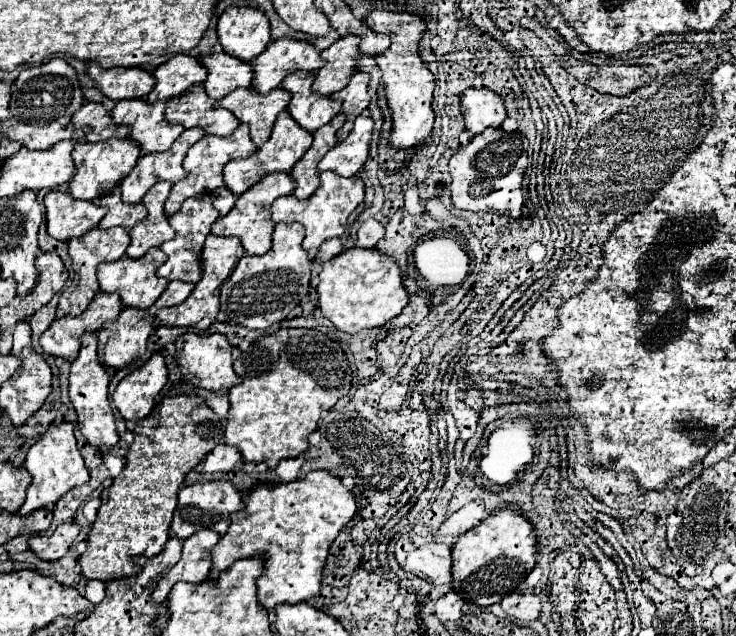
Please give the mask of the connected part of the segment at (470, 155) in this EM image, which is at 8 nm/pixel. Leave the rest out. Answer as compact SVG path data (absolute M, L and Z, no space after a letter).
M488 128L482 134L476 134L466 146L460 146L450 158L452 174L452 204L460 210L472 212L498 212L510 218L520 218L524 204L522 196L522 174L514 172L520 168L526 170L528 164L528 138L518 132L504 132L502 128Z

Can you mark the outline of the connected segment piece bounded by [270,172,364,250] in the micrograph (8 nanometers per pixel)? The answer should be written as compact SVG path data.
M322 172L320 174L320 186L318 190L306 198L296 200L294 196L280 196L272 202L272 220L296 220L306 228L306 238L302 242L304 250L320 248L330 238L340 238L346 230L346 220L354 212L354 208L364 200L364 182L358 176L338 176L334 172Z

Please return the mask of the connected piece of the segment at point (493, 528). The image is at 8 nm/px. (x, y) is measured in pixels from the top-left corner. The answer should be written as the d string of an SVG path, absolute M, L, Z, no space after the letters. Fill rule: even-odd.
M512 506L492 512L476 528L468 530L452 546L452 588L466 602L490 606L504 594L512 594L534 568L536 536L530 522Z

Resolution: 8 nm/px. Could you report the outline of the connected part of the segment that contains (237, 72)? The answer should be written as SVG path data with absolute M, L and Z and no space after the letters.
M226 52L204 56L202 66L208 70L204 88L214 100L222 100L236 88L248 88L252 82L252 66Z

